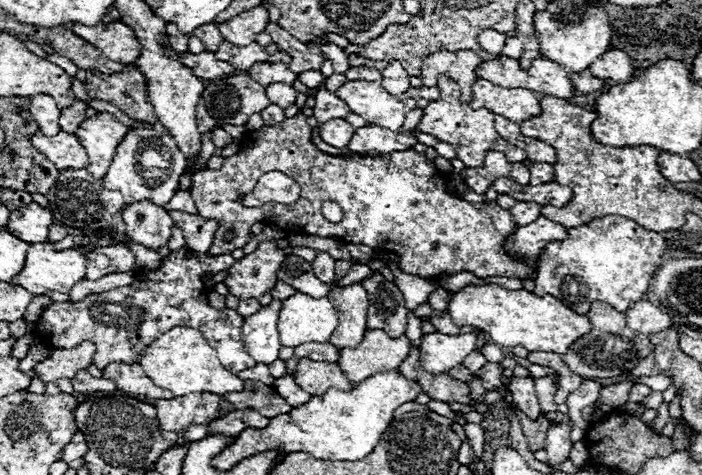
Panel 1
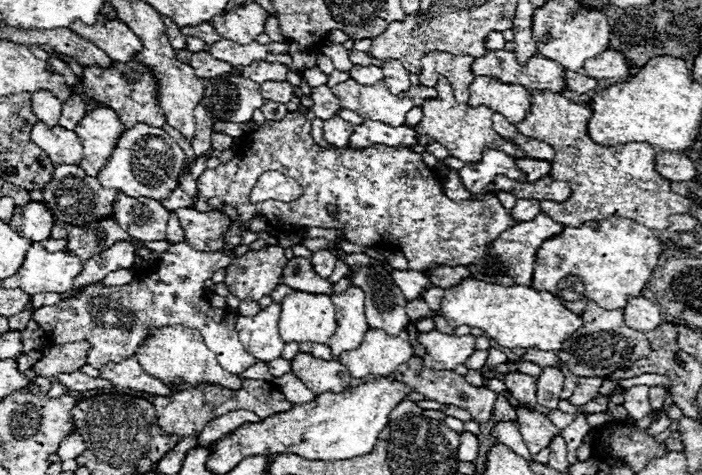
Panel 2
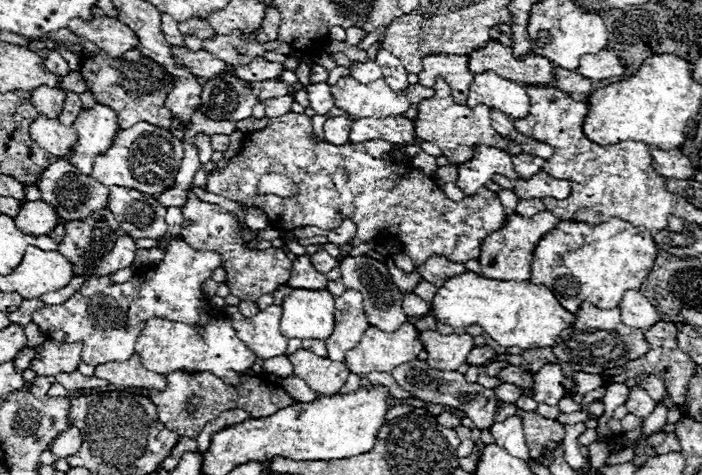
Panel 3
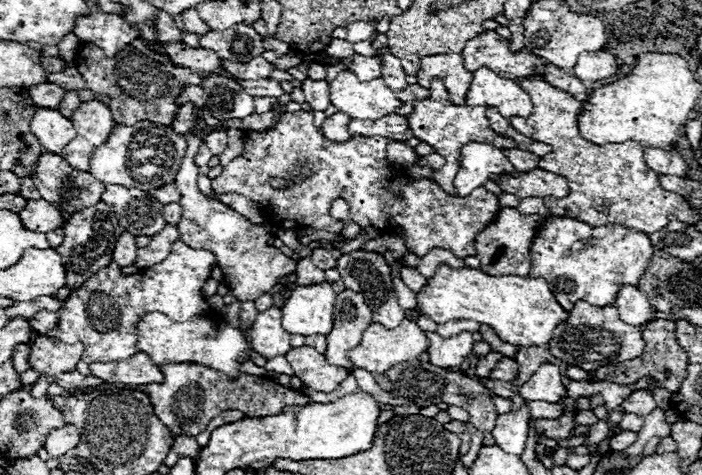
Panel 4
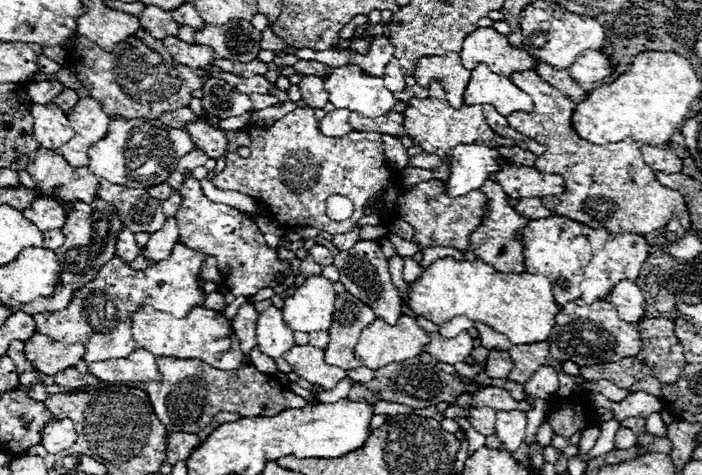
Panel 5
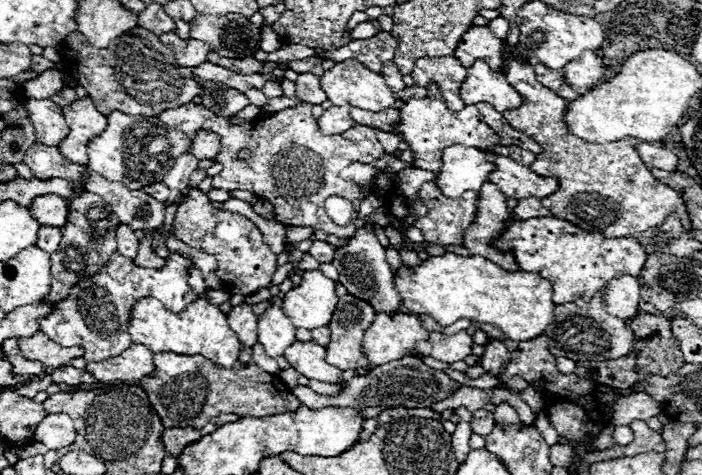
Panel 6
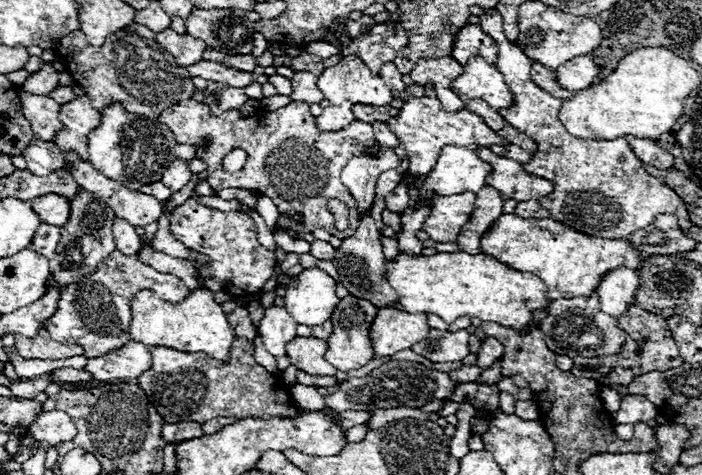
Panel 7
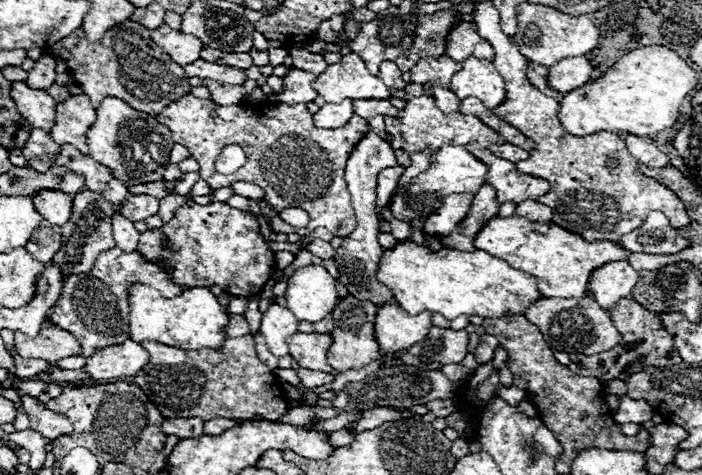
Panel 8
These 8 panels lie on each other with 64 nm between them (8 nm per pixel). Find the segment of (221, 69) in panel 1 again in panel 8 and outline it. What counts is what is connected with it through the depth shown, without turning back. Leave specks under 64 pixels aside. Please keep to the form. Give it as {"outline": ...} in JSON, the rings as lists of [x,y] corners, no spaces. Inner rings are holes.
{"outline":[[[164,24],[164,28],[152,30],[150,36],[162,50],[166,50],[170,54],[170,58],[178,66],[186,66],[186,64],[192,64],[194,60],[198,60],[202,48],[204,48],[204,44],[196,36],[176,32],[166,24]]]}

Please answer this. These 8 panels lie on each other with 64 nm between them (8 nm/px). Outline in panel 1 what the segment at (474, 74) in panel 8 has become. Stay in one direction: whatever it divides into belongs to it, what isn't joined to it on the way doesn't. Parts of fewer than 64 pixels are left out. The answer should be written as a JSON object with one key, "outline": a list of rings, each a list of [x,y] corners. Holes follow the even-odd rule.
{"outline":[[[480,78],[472,86],[472,92],[474,92],[474,98],[470,102],[472,108],[490,108],[490,112],[514,120],[514,124],[522,124],[524,120],[530,120],[532,116],[538,116],[542,112],[536,94],[532,94],[526,88],[508,90]]]}

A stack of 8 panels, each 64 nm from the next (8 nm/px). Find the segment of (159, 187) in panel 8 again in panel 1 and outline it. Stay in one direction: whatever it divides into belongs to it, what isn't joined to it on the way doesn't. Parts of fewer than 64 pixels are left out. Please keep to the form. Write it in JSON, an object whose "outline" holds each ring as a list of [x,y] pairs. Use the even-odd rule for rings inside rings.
{"outline":[[[178,190],[172,196],[172,200],[166,204],[166,210],[180,210],[180,212],[188,212],[188,214],[198,214],[198,208],[196,208],[188,190]]]}

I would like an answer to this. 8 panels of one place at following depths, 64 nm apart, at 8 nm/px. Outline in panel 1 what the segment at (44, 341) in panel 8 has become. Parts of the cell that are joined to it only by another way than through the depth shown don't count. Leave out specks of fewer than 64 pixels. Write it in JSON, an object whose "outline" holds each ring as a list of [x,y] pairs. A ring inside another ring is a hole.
{"outline":[[[82,342],[78,348],[64,350],[64,348],[52,348],[50,356],[36,364],[34,372],[44,382],[54,382],[58,378],[74,378],[76,372],[86,370],[92,364],[92,358],[96,354],[94,342]]]}

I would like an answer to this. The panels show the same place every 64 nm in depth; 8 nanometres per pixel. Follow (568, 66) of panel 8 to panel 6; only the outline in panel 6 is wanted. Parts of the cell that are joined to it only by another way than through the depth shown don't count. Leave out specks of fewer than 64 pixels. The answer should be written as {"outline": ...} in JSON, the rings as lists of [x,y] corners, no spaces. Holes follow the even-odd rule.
{"outline":[[[582,52],[578,60],[572,60],[570,64],[566,64],[562,74],[566,76],[566,82],[572,88],[576,90],[590,88],[594,82],[598,82],[604,76],[604,64],[596,52]]]}

